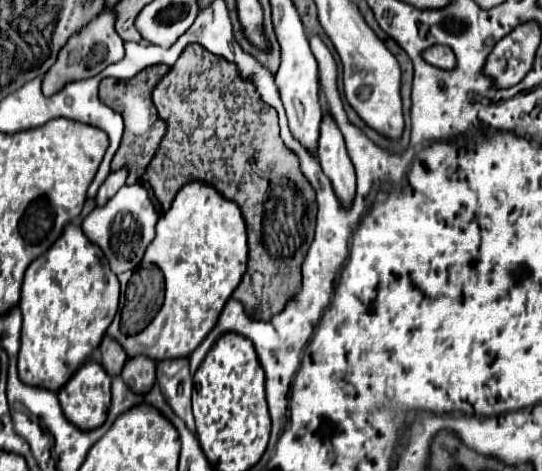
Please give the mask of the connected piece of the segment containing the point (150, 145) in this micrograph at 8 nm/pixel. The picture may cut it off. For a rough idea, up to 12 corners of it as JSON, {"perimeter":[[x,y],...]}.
{"perimeter":[[170,67],[100,81],[102,103],[124,117],[112,171],[140,181],[166,121],[152,91]]}

